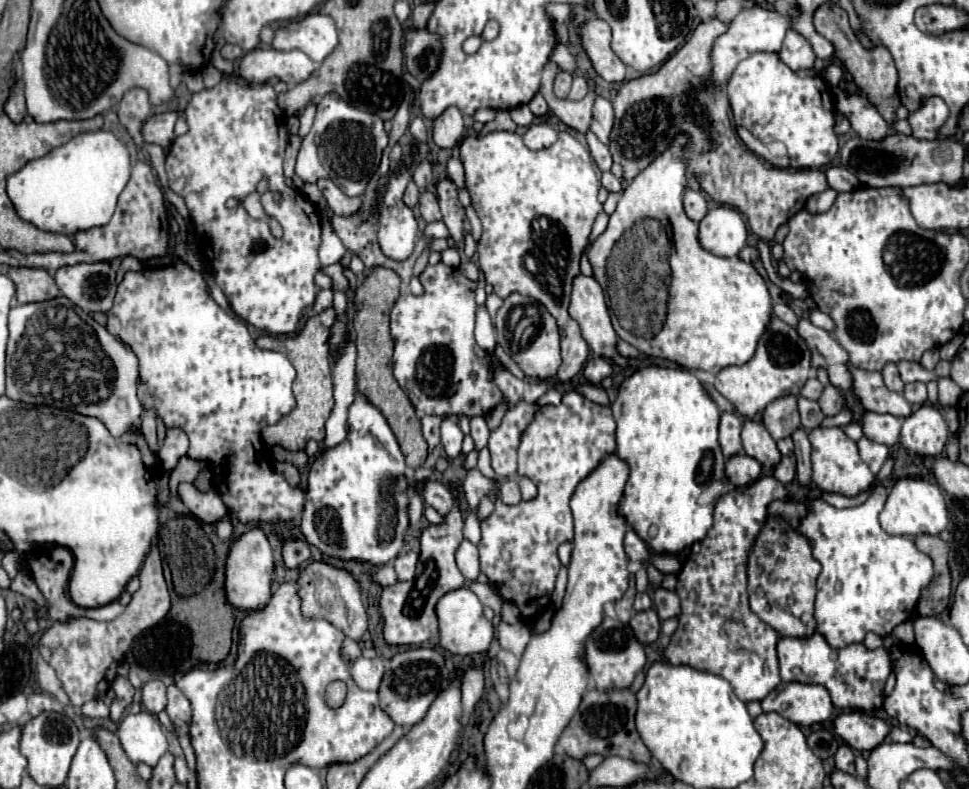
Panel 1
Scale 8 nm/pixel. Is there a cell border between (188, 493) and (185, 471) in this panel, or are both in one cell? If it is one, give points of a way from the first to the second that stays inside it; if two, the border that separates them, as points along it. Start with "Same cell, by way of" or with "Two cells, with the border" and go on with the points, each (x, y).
Two cells, with the border (178, 495), (178, 488), (181, 483), (193, 484)

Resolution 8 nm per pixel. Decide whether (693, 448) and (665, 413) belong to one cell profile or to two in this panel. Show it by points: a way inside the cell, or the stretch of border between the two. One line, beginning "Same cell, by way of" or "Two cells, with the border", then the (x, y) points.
Same cell, by way of (681, 433)

